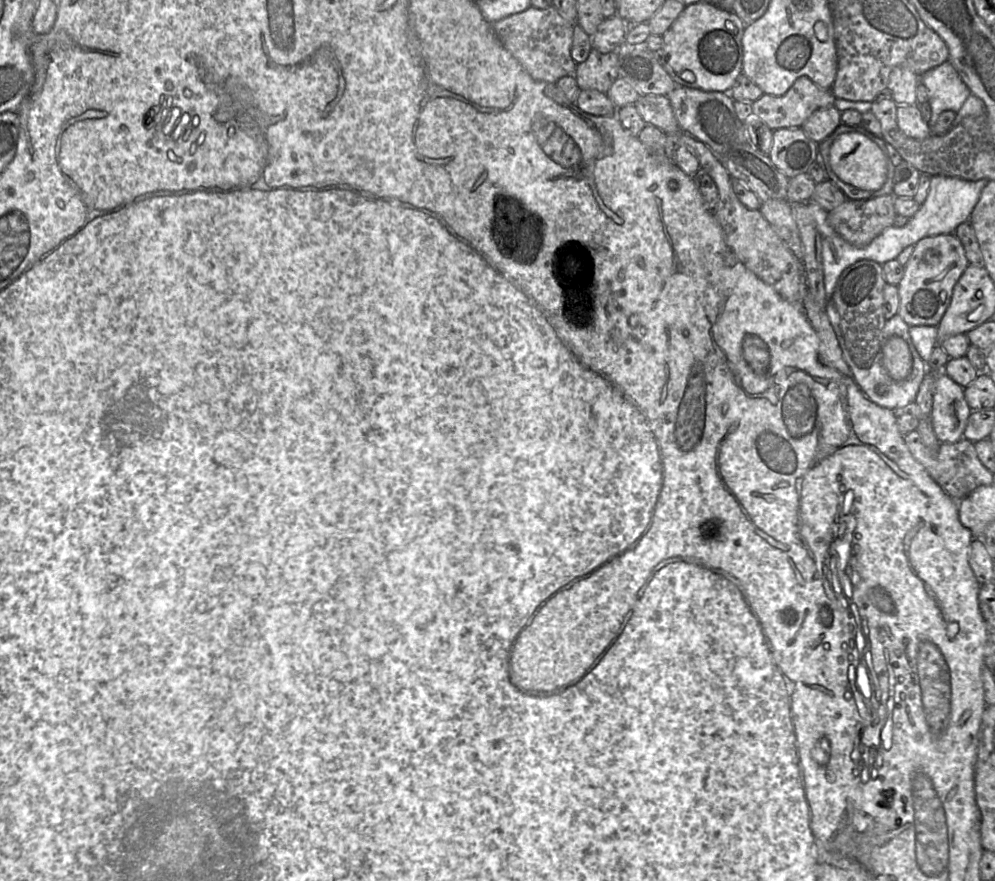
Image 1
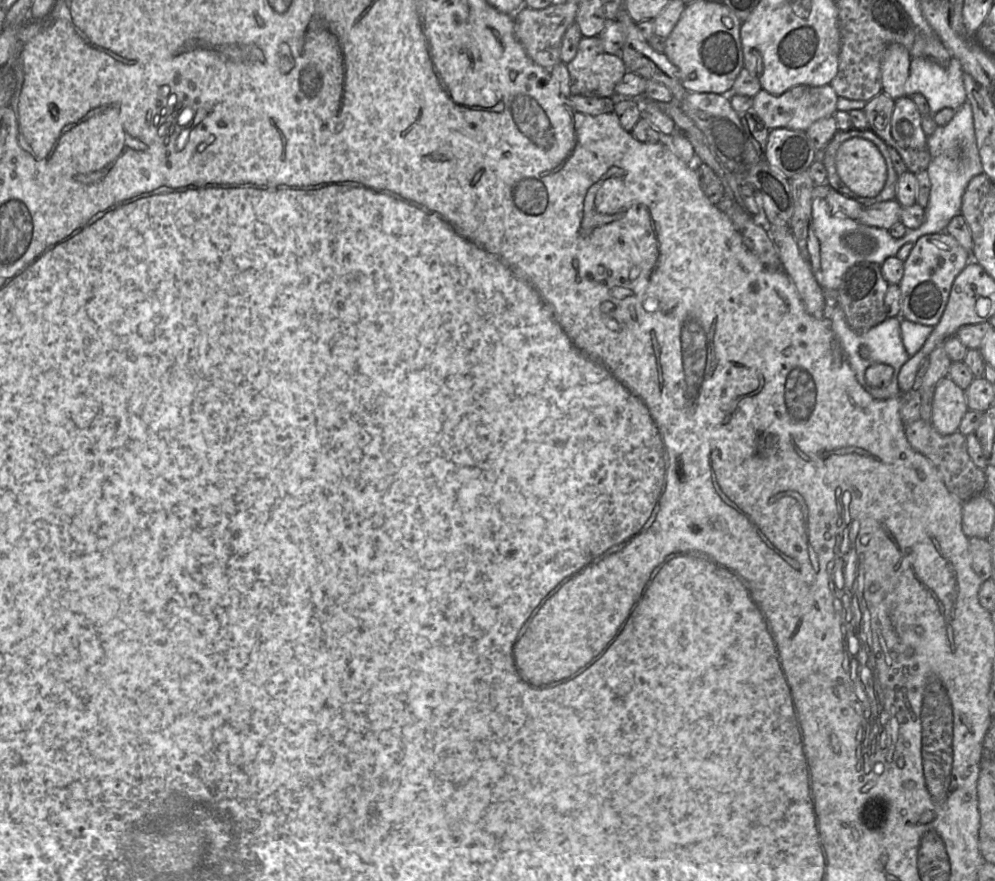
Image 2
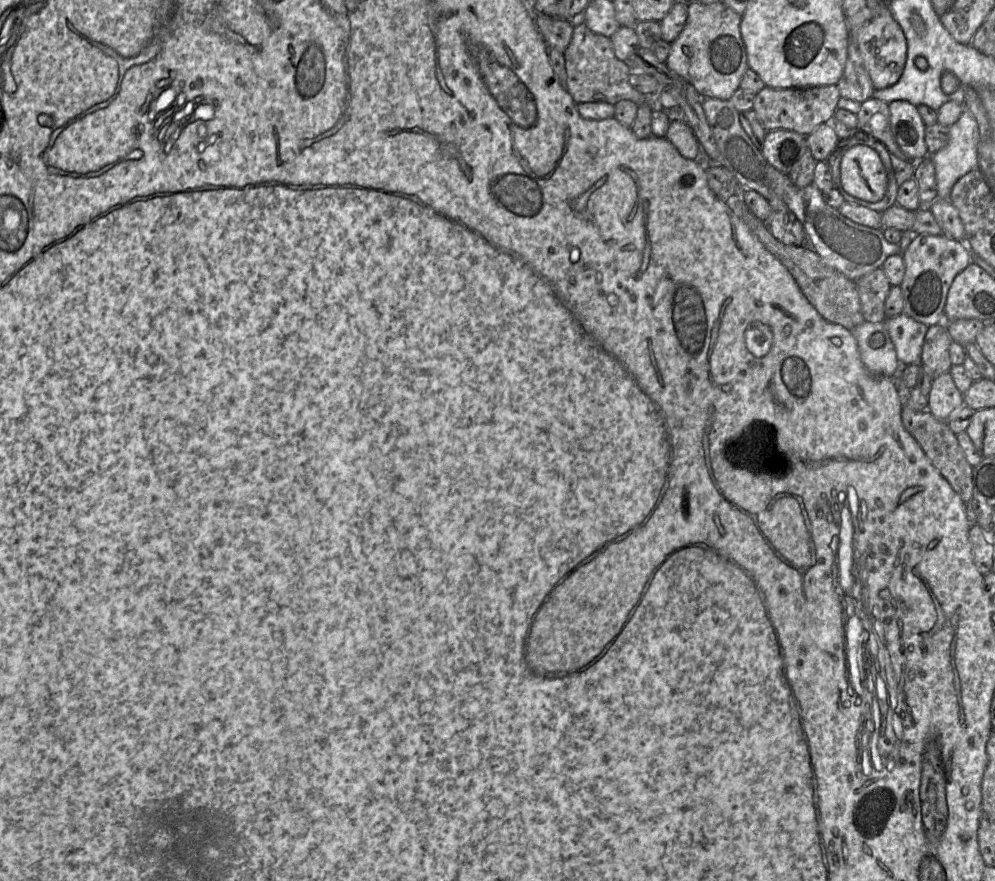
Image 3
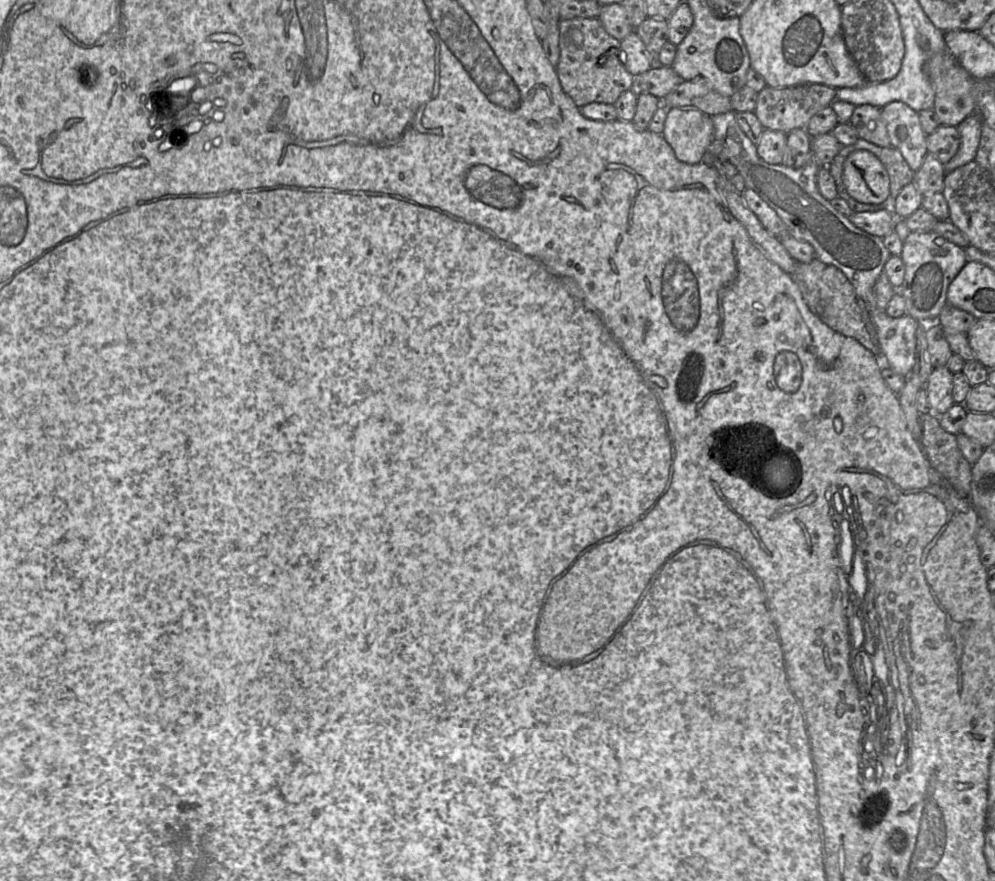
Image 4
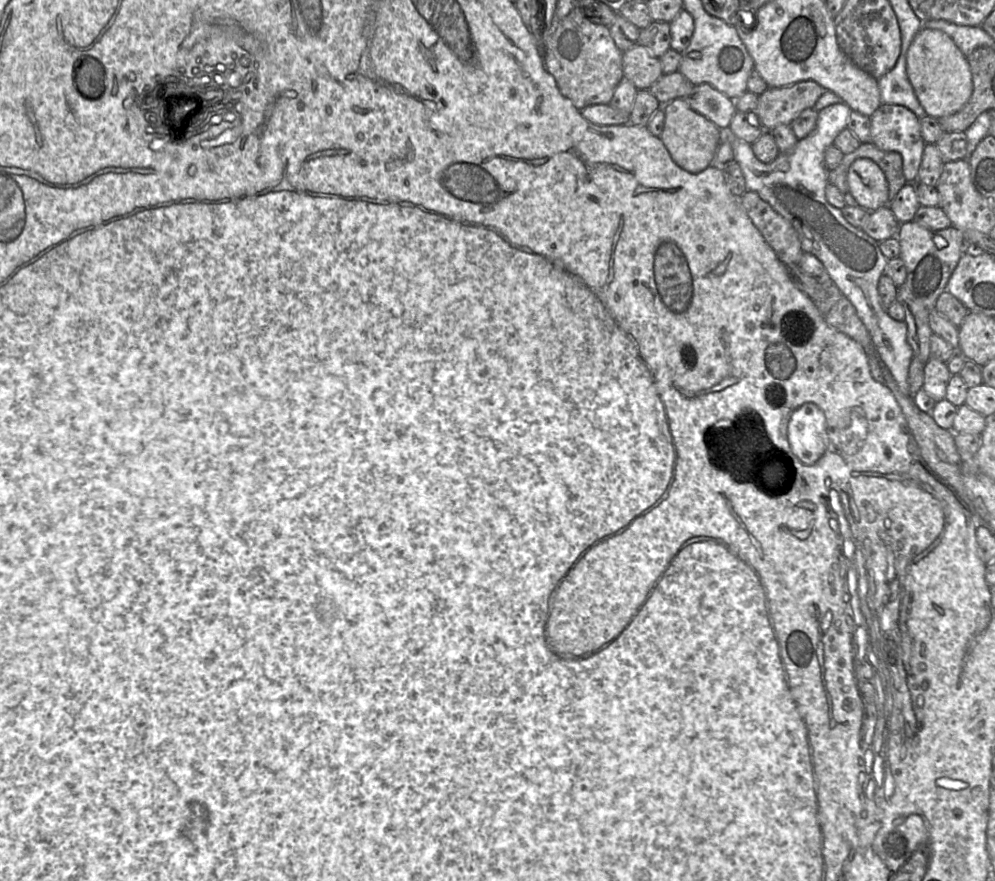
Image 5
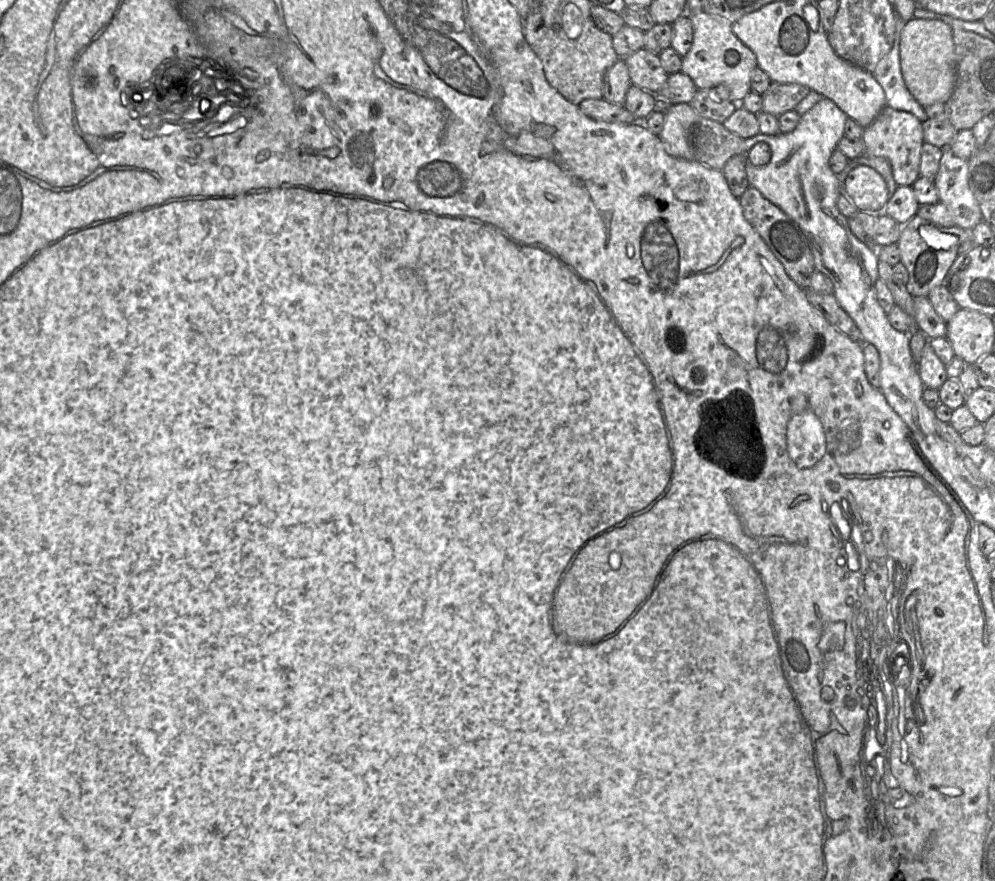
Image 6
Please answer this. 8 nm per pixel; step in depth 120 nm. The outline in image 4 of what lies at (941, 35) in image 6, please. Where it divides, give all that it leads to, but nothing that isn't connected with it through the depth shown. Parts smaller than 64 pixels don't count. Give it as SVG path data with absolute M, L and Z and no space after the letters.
M950 52L934 54L925 64L934 91L933 111L940 125L958 127L967 117L976 113L976 86L974 79Z

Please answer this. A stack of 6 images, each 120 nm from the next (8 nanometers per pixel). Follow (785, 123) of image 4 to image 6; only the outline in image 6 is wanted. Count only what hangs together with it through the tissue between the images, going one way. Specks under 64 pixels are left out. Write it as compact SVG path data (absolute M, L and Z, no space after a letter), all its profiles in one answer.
M771 83L762 96L762 112L776 117L793 110L811 90L797 83Z

